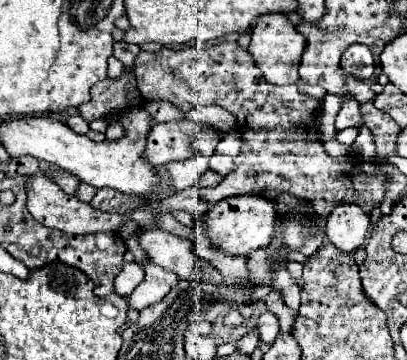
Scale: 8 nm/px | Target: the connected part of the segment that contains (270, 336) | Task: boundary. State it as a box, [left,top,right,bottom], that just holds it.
[258,312,280,344]

